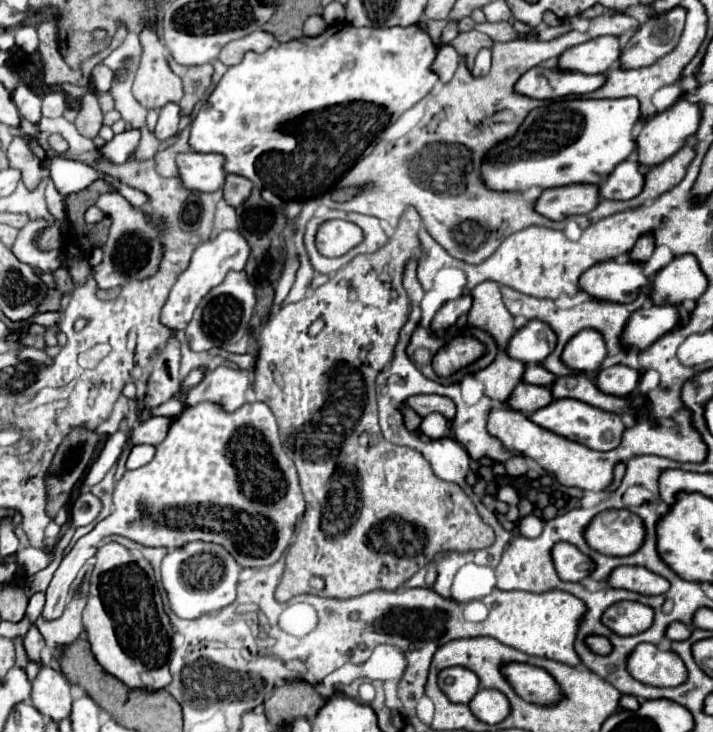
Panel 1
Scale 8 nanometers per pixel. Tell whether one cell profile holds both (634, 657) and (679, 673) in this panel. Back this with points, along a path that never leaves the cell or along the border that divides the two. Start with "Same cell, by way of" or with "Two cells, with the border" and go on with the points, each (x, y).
Same cell, by way of (640, 662), (646, 670), (653, 679)

